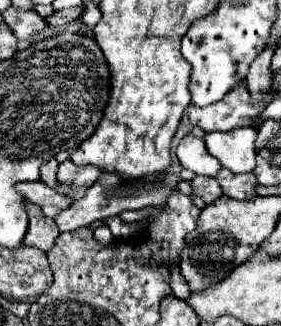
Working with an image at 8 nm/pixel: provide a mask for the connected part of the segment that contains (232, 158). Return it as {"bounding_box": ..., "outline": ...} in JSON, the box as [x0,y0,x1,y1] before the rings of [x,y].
{"bounding_box":[206,127,256,173],"outline":[[[242,127],[228,133],[206,133],[206,149],[214,155],[222,167],[232,173],[252,173],[256,167],[256,129]]]}

